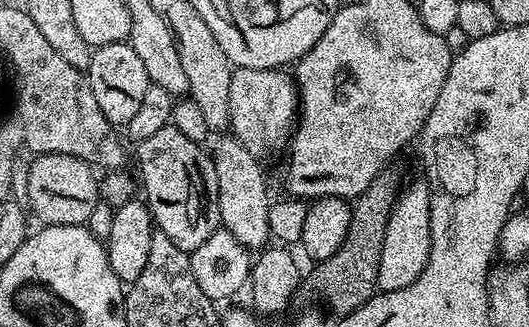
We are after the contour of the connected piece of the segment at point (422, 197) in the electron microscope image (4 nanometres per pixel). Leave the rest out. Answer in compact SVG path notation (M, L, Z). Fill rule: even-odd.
M427 181L412 182L403 187L396 209L386 224L386 240L382 244L382 264L378 264L378 287L381 291L406 288L418 280L430 256L430 196Z

